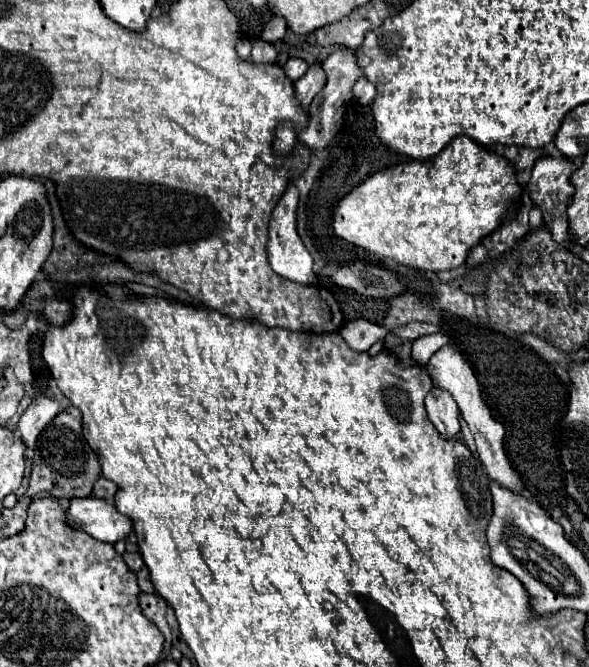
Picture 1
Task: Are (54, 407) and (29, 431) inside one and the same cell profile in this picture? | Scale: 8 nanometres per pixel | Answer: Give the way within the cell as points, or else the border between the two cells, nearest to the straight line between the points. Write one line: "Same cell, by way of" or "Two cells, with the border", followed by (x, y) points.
Same cell, by way of (32, 416)

